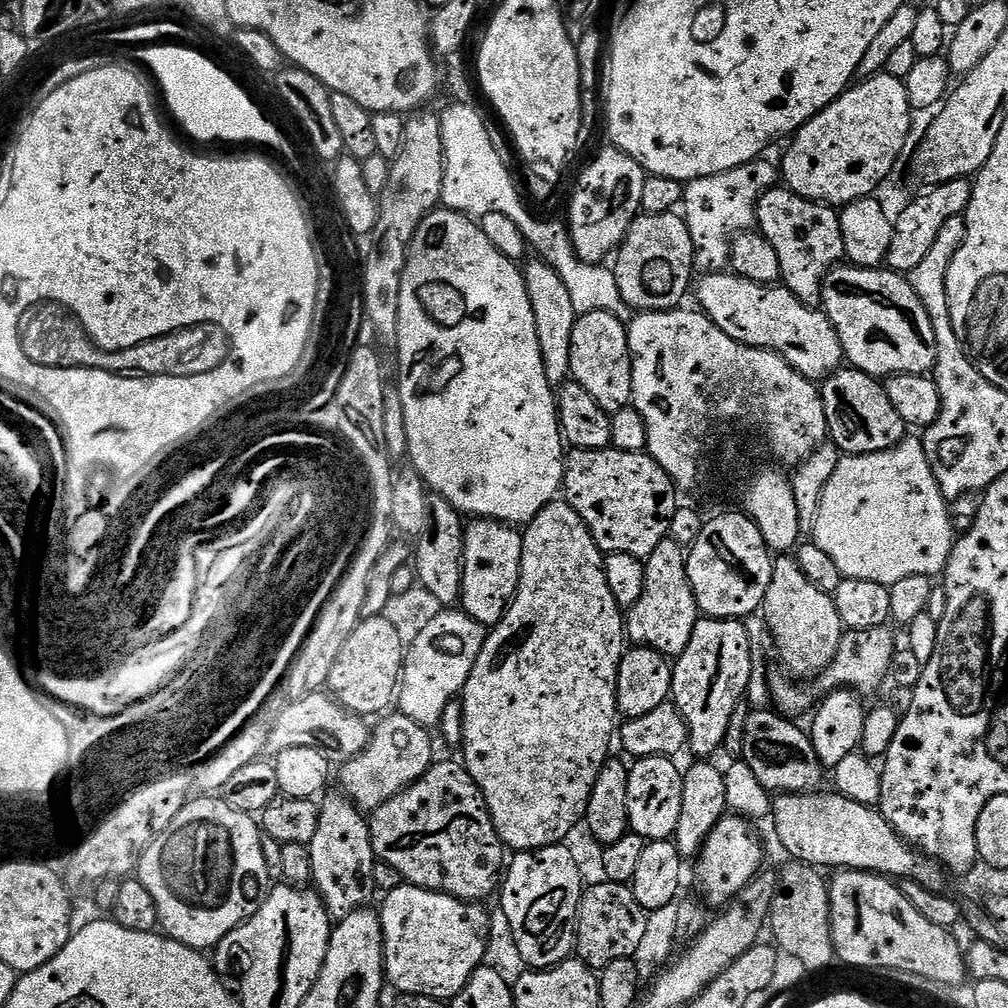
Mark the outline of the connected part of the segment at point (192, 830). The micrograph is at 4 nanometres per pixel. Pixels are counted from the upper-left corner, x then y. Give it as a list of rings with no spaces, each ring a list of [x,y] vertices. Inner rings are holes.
[[[223,798],[189,799],[164,832],[144,849],[138,865],[138,879],[154,898],[163,935],[197,950],[212,950],[239,924],[245,924],[260,909],[270,891],[266,858],[262,858],[262,828],[249,813],[234,810]]]

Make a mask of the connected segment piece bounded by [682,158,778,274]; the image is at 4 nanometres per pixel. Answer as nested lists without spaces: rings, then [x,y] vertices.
[[[757,158],[722,174],[710,174],[684,184],[682,215],[694,241],[694,268],[697,273],[722,272],[728,268],[732,237],[757,227],[756,203],[763,192],[778,184],[778,168],[765,158]]]

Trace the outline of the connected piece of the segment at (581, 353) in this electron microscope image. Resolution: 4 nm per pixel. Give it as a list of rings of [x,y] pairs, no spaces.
[[[595,312],[576,317],[574,334],[570,338],[571,379],[577,380],[610,414],[632,404],[632,355],[628,345],[626,325],[614,314]]]

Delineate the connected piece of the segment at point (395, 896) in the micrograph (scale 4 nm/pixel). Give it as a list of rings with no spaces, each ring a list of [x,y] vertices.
[[[407,882],[400,884],[398,890],[390,890],[383,893],[382,899],[384,901],[378,905],[380,913],[380,925],[382,926],[382,934],[384,935],[384,974],[389,985],[392,984],[397,988],[397,993],[405,996],[429,996],[435,1000],[442,1000],[451,1002],[455,1000],[456,995],[460,993],[466,986],[466,982],[470,982],[470,978],[477,970],[485,963],[488,942],[488,927],[489,927],[489,913],[483,912],[481,905],[476,902],[469,902],[467,900],[459,900],[453,896],[447,896],[444,892],[431,892],[425,888],[419,888]]]

